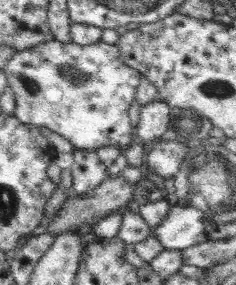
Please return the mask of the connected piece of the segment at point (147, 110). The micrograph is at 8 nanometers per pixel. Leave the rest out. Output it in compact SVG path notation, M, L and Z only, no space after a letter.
M155 101L142 107L137 123L137 135L141 141L149 143L155 141L169 129L171 123L172 109L163 103L163 101Z

